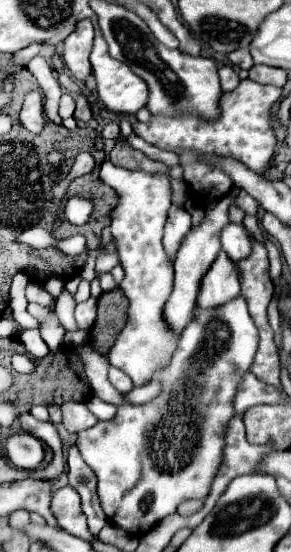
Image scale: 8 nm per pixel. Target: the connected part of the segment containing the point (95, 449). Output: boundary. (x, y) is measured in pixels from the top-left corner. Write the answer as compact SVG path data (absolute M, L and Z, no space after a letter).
M237 296L237 300L229 300L229 304L223 304L221 308L213 308L213 312L197 308L197 316L193 316L191 324L181 334L171 364L159 374L159 380L165 386L163 394L143 406L119 406L113 420L99 422L93 428L77 434L75 444L85 464L89 464L89 468L97 476L97 496L111 524L117 524L119 528L141 536L165 516L173 514L181 502L189 498L203 500L207 496L211 480L221 464L221 448L225 444L223 432L227 420L235 414L233 394L241 380L241 374L249 370L253 362L257 342L257 328L247 312L243 296Z

